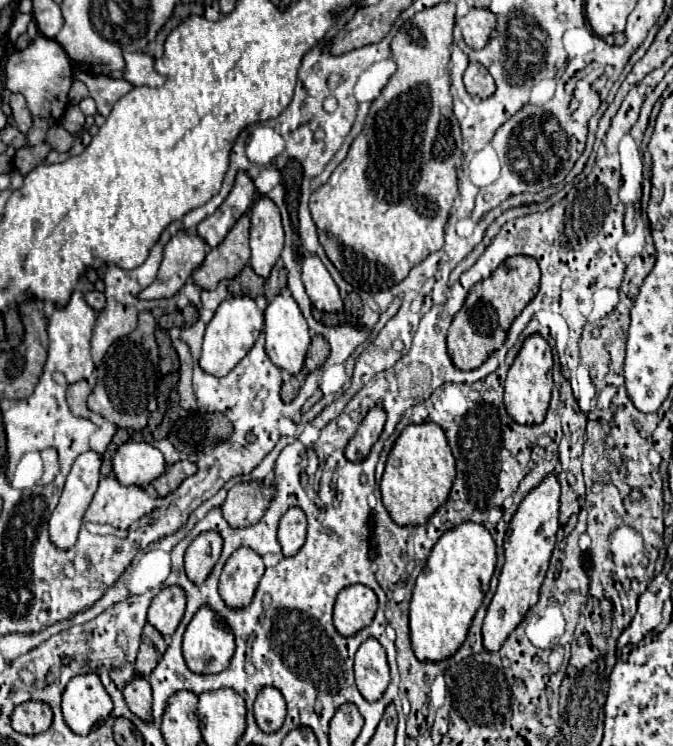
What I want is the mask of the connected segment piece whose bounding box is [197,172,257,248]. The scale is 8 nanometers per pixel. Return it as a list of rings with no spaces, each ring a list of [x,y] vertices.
[[[237,172],[233,190],[211,216],[199,222],[197,234],[211,248],[217,248],[221,240],[227,236],[227,232],[233,228],[233,224],[247,212],[247,206],[255,202],[255,198],[257,198],[257,190],[255,190],[253,180],[245,172]]]

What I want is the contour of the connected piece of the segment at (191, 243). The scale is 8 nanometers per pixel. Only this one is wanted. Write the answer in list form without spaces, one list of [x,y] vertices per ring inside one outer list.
[[[177,232],[163,250],[163,262],[159,274],[151,286],[139,292],[141,300],[171,298],[175,296],[195,268],[201,266],[207,254],[207,244],[199,236],[187,236]]]

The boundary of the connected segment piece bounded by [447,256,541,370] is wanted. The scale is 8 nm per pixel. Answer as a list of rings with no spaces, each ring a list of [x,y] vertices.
[[[511,256],[487,280],[481,280],[469,290],[463,308],[455,314],[447,334],[447,348],[455,366],[463,370],[479,368],[493,350],[503,346],[507,328],[535,298],[539,276],[537,260],[531,260],[531,256]]]

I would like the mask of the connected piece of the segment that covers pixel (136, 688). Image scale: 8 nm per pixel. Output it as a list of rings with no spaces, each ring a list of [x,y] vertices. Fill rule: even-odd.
[[[135,676],[131,682],[127,682],[123,696],[133,714],[137,714],[141,720],[151,718],[151,686],[147,676]]]

